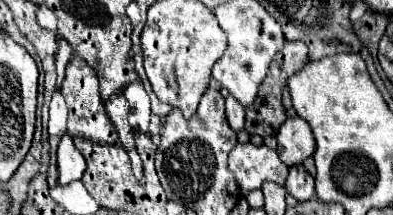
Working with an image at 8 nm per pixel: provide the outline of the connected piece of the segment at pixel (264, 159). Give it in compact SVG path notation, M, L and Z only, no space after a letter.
M238 143L230 151L228 167L236 177L242 197L246 197L254 189L260 189L264 181L284 185L288 177L288 167L282 163L278 153L274 149L268 149L266 145L256 147L252 143Z

